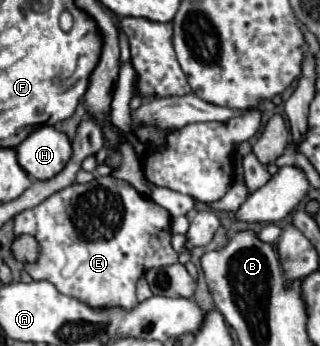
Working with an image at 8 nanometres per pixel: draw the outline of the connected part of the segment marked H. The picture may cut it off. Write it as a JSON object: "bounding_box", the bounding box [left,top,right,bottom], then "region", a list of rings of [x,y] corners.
{"bounding_box":[17,126,71,180],"region":[[[41,126],[27,136],[17,148],[19,166],[37,180],[57,176],[71,158],[69,138],[53,126]]]}

